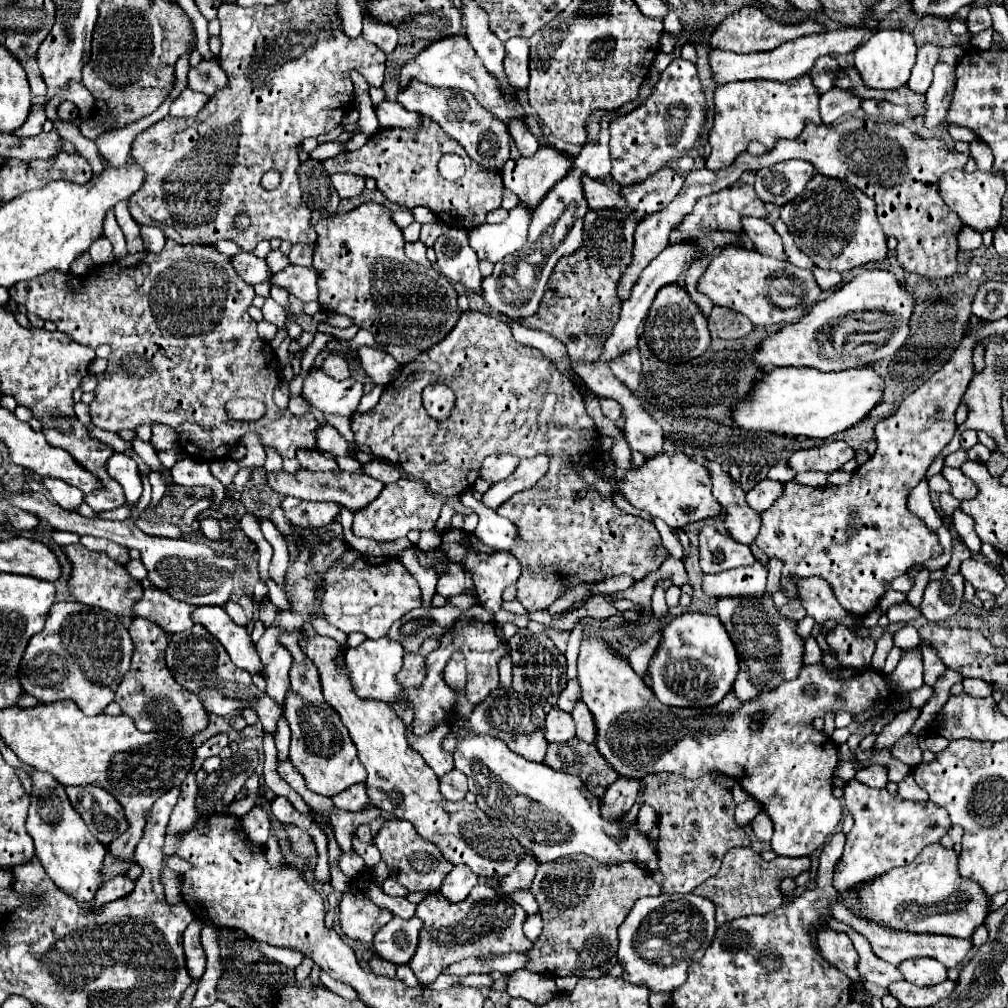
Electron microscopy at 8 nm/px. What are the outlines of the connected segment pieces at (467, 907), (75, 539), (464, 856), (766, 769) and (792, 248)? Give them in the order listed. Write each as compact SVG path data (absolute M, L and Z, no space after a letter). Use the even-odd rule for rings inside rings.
M482 884L458 904L450 902L440 892L426 896L418 904L416 916L424 922L424 930L420 932L420 946L410 962L410 968L420 984L432 982L444 966L470 956L488 956L492 952L526 952L532 948L532 942L522 932L526 912L520 904L502 896L502 892Z
M56 530L56 532L52 534L52 540L54 540L56 544L68 546L68 544L78 544L78 542L80 542L80 536L78 536L78 534L68 534L68 532L60 532L60 530Z
M314 634L302 636L300 646L320 672L324 702L340 714L358 748L358 758L368 772L366 794L370 802L400 820L412 822L416 832L440 846L444 858L452 864L466 864L478 876L508 876L524 856L524 848L514 838L506 838L502 824L496 818L490 818L476 804L468 804L466 800L450 802L442 796L438 790L438 776L424 758L410 748L404 722L392 710L392 704L374 698L360 698L356 694L346 664L338 664L338 656L344 652L338 642L328 636Z
M588 636L582 640L580 644L580 654L578 654L578 682L582 686L582 700L584 704L590 708L590 712L594 714L596 718L596 728L598 728L598 736L596 736L596 748L600 750L600 754L620 772L620 776L626 776L626 778L644 778L646 774L654 774L654 772L672 772L672 774L680 774L688 780L696 780L704 774L710 774L710 772L716 772L716 774L728 774L730 778L734 778L756 802L762 804L764 812L770 816L770 820L774 822L774 836L772 836L772 850L778 854L778 856L810 856L816 848L820 848L822 844L826 844L826 840L830 838L830 834L834 832L834 828L840 824L842 820L842 806L840 806L840 800L834 796L834 784L832 784L832 778L834 778L834 770L840 762L840 756L838 756L838 746L834 744L832 738L828 738L826 732L820 732L812 726L812 720L814 718L820 718L820 716L826 716L826 712L848 712L850 716L860 716L864 712L868 712L872 708L874 702L878 702L880 698L888 698L888 700L898 700L898 694L896 694L896 688L894 684L890 682L890 678L882 672L876 672L874 668L834 668L834 670L828 670L824 666L824 662L818 662L818 664L812 664L812 666L804 666L804 670L800 672L800 676L792 682L782 682L778 688L770 690L770 692L762 692L758 694L756 698L752 700L746 700L746 702L740 702L736 698L734 692L728 692L724 700L720 700L718 704L714 706L706 706L706 708L668 708L666 704L662 704L658 698L654 698L652 690L636 676L636 672L632 670L630 662L618 652L616 646L612 646L606 638L600 638L600 636ZM808 684L814 684L818 688L818 696L810 698L804 694L804 686ZM758 722L760 726L754 730L752 724Z
M778 219L778 222L774 222L774 229L780 234L783 240L784 250L791 264L803 269L811 269L815 266L806 254L800 254L800 250L795 246L796 244L790 231L784 226L784 222L781 219Z

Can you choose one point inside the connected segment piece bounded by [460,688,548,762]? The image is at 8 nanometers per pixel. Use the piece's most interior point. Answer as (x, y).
(506, 715)

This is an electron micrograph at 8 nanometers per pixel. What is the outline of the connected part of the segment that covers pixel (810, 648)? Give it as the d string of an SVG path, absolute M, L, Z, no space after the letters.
M808 636L808 638L806 638L806 654L804 654L804 664L808 664L808 662L818 662L820 658L822 658L822 650L820 650L820 646L818 646L816 638L814 638L814 636Z

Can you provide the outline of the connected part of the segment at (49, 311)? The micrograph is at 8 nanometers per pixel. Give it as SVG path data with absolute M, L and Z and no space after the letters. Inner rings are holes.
M166 238L166 244L164 244L164 250L154 254L154 252L138 252L138 254L128 254L124 258L118 258L110 264L104 264L104 266L94 266L86 276L82 276L82 286L80 290L72 290L68 288L68 280L70 280L70 274L64 274L60 270L50 270L38 278L32 278L32 282L18 282L16 286L10 288L10 296L16 300L16 304L22 304L26 306L28 312L40 316L42 320L52 320L56 324L56 328L64 334L68 334L74 342L78 344L84 344L84 346L100 346L100 344L108 344L112 348L112 354L108 358L108 368L104 372L104 380L98 382L94 394L94 402L90 404L90 414L92 414L92 424L102 428L102 430L110 430L110 432L120 432L124 428L130 428L134 430L138 424L150 424L150 422L162 422L162 424L168 424L172 426L176 432L178 432L178 444L180 448L194 460L202 460L202 462L212 462L212 460L218 460L218 458L224 458L228 456L228 452L238 446L240 438L246 434L246 432L256 432L260 436L260 442L262 446L268 450L276 450L282 458L296 458L296 452L298 450L316 450L318 448L318 442L316 442L316 430L320 426L320 422L314 418L312 412L304 414L304 416L292 416L288 410L280 410L276 404L274 404L274 390L278 388L278 382L280 382L280 364L274 362L276 354L272 352L270 344L262 342L258 338L258 332L256 332L256 322L248 316L248 306L252 304L252 298L256 296L254 294L254 286L246 284L234 270L232 266L232 258L230 256L224 256L222 252L214 250L212 246L204 246L204 244L178 244L170 238ZM230 398L258 398L266 404L266 416L258 422L238 422L238 420L230 420L226 416L226 402Z

